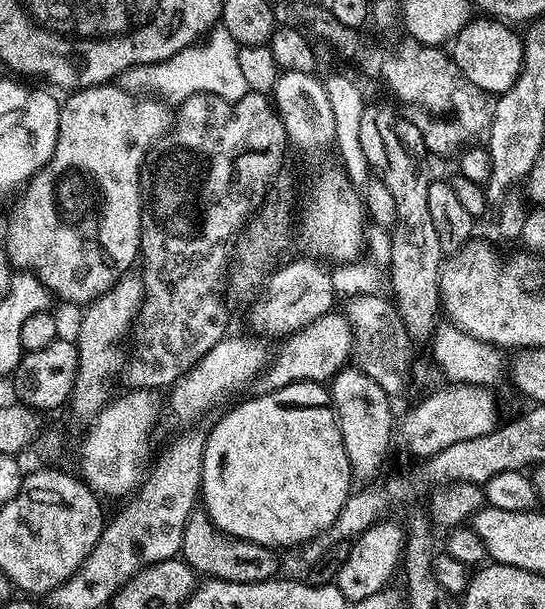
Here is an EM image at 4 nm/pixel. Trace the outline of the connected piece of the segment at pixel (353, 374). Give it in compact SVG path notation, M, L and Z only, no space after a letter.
M354 365L339 371L329 384L328 390L332 406L338 416L338 428L342 434L344 449L348 453L351 472L355 476L376 474L386 459L386 450L390 447L390 431L392 435L392 428L396 423L396 415L394 419L393 413L390 412L391 396L386 395L384 389L380 389L380 385L376 385L376 381L372 377L368 377Z

